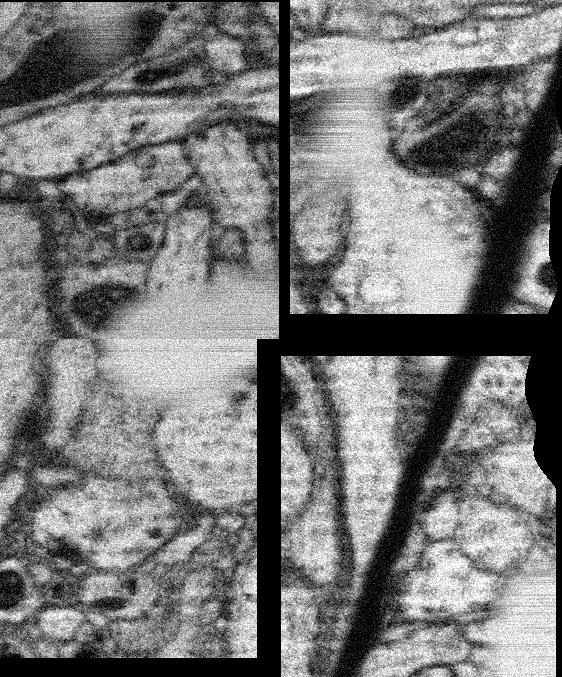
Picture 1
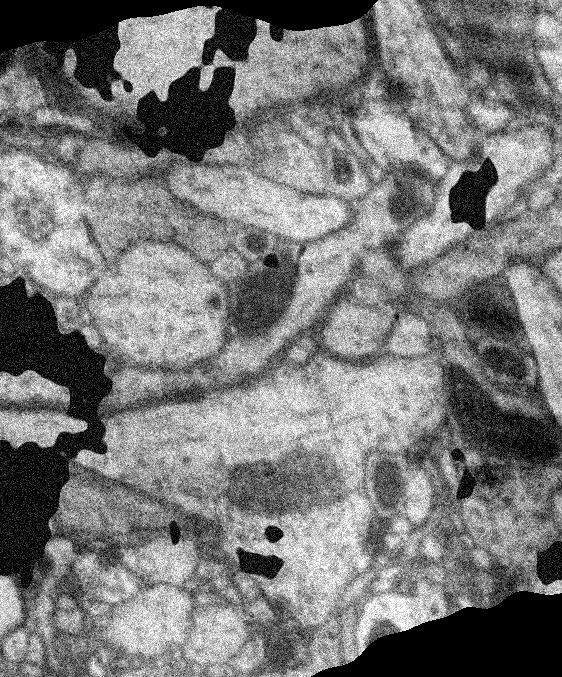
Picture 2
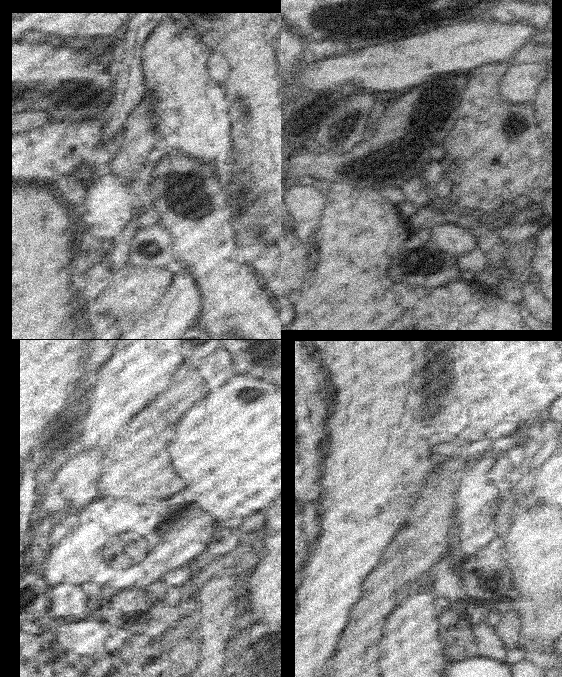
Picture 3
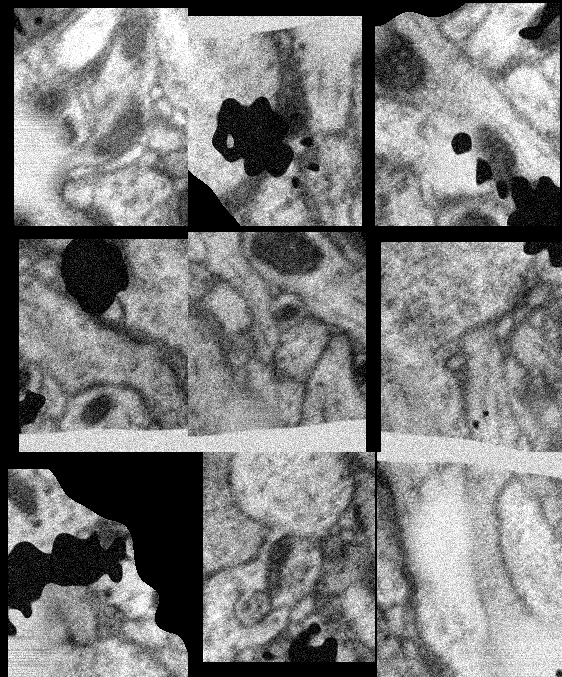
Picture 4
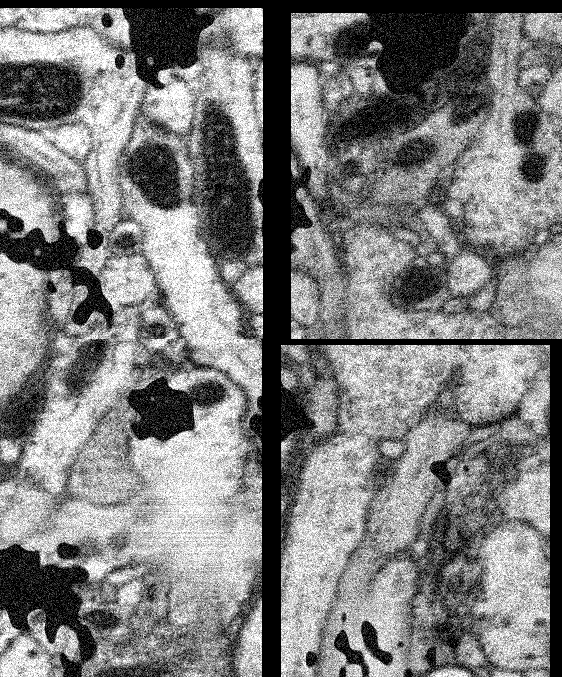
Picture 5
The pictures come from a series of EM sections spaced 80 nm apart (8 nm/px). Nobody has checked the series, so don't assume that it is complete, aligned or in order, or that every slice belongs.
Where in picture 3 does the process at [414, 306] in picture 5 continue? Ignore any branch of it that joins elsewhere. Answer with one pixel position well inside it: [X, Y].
[422, 263]

